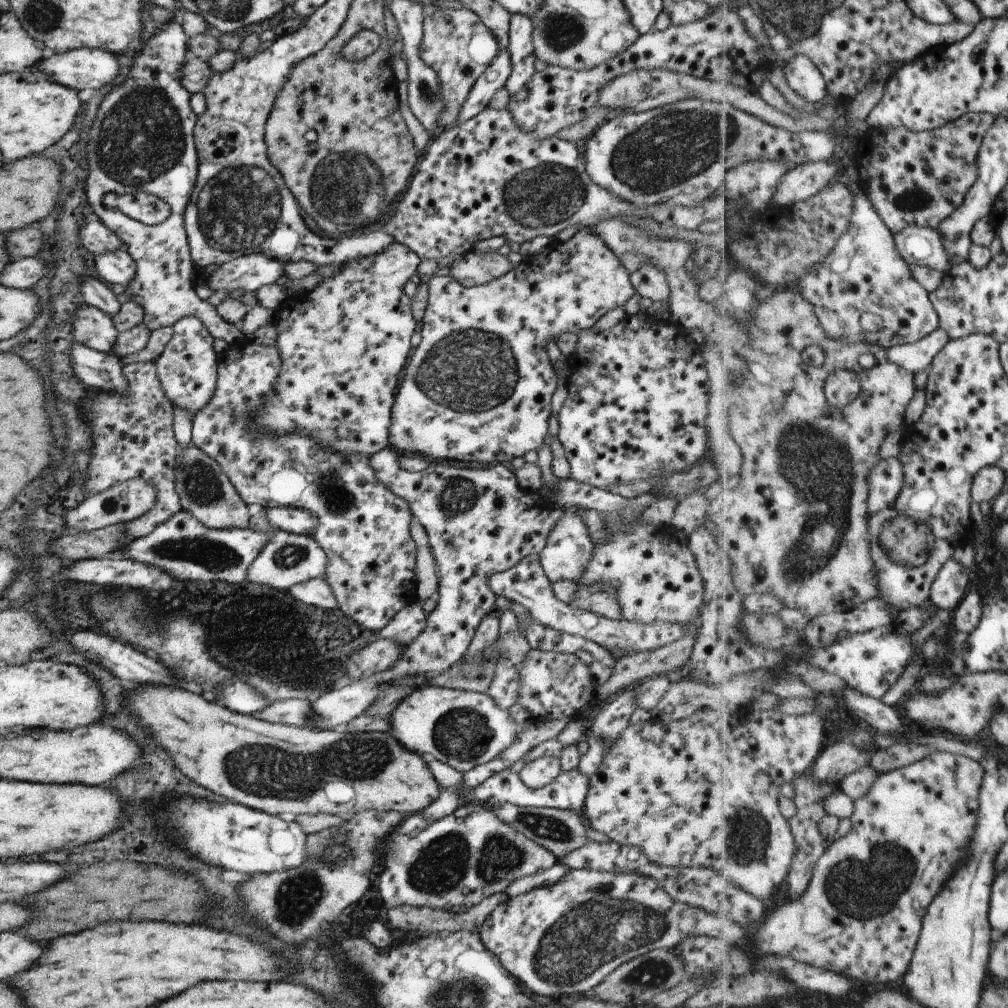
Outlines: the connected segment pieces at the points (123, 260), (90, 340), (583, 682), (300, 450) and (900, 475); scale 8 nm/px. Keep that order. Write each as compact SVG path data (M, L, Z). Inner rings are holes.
M122 247L94 255L95 272L105 284L126 284L133 278L134 262Z
M81 304L75 308L72 316L74 319L71 321L70 333L73 340L96 351L115 355L111 345L117 331L108 314L93 305Z
M530 648L518 670L519 686L514 702L529 712L530 720L575 719L594 702L593 676L573 653Z
M242 341L239 346L233 348L229 344L216 356L216 379L211 398L205 407L197 411L192 418L190 439L193 445L200 448L207 456L210 456L219 465L221 472L229 479L233 488L238 492L241 500L246 504L260 504L263 508L268 507L295 507L308 510L316 516L316 527L309 535L316 540L321 547L326 558L324 564L323 580L329 585L333 593L337 608L351 620L361 624L363 628L371 631L380 631L390 620L391 617L401 610L405 605L417 603L415 594L416 582L414 581L414 568L416 566L416 546L410 537L409 523L412 521L412 514L409 512L407 501L395 496L388 488L385 488L376 478L368 463L369 457L359 455L339 455L324 449L316 440L305 438L301 433L291 435L281 435L280 437L267 437L266 433L251 433L246 426L246 422L258 411L266 400L272 395L272 388L278 375L280 358L274 346L264 346L255 343Z
M896 457L883 459L873 471L867 481L870 482L869 505L871 514L879 510L894 508L894 502L905 484L905 470L902 462Z

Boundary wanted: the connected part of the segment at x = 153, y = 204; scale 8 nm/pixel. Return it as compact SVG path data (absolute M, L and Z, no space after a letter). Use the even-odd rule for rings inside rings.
M107 192L101 198L101 202L105 207L115 207L119 212L134 221L143 223L143 225L156 225L170 215L169 204L146 192L127 194Z

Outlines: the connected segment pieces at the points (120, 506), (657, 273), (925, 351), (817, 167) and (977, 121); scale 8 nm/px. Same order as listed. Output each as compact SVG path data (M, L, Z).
M131 479L114 484L103 492L85 498L74 508L63 514L62 519L67 528L75 528L77 531L91 532L119 523L126 523L144 514L152 507L155 500L153 487L141 479Z
M651 262L628 275L629 282L641 297L647 297L652 302L668 300L668 286L663 272L654 267Z
M939 327L917 342L895 345L895 348L888 349L888 356L895 364L914 374L919 370L925 370L949 341L950 334Z
M823 161L799 165L780 178L772 204L792 205L821 192L839 172L834 161Z
M967 113L961 118L954 120L953 122L947 123L945 126L936 128L932 131L912 131L910 128L897 127L897 128L886 128L882 129L881 127L869 127L868 131L865 134L865 139L861 144L857 144L857 156L861 156L861 162L859 162L859 176L863 182L864 188L867 191L869 198L872 200L874 207L876 208L879 216L882 216L882 219L886 222L886 225L894 232L900 233L903 232L904 228L907 228L909 225L919 225L922 227L931 227L938 229L939 225L955 211L966 200L967 193L972 189L975 182L977 182L979 173L978 173L978 156L980 148L982 147L982 142L986 138L987 132L991 130L991 127L994 126L996 121L996 116L991 113Z

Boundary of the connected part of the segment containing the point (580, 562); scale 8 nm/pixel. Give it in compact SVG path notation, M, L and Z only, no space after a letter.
M568 507L549 531L544 547L538 554L542 571L549 582L571 581L576 584L583 576L584 568L592 555L594 544L590 541L586 526L582 521L584 509Z

